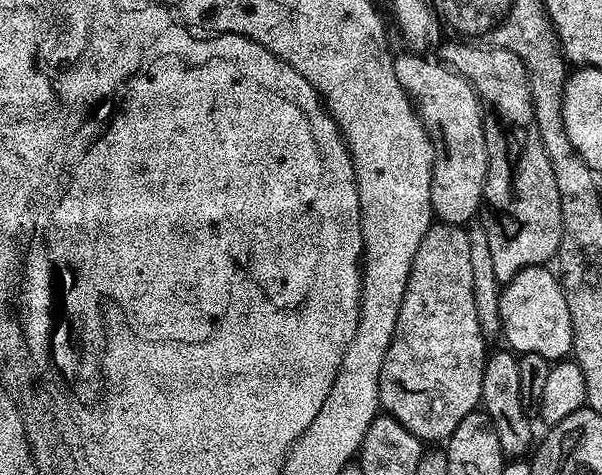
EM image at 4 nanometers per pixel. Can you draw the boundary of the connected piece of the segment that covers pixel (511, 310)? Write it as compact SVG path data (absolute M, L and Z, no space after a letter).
M547 265L525 267L513 280L506 282L499 295L499 314L501 333L507 336L508 350L516 354L541 355L554 363L571 353L573 323L569 319L569 303L565 303L560 278L549 270Z

